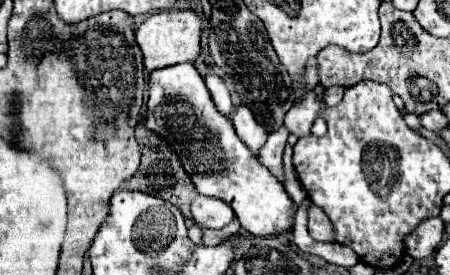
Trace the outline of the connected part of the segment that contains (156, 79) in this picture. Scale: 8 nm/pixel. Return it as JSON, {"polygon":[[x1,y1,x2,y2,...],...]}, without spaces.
{"polygon":[[192,62,174,64,162,70,154,70,148,80,148,112,146,112,146,128,158,132,162,138,166,138,180,154,182,164,186,166,186,172,190,174,196,190,204,196,214,196,230,204,236,218,240,220,240,226,250,232,252,236,278,236,294,226,294,200,284,190,284,186,272,176,266,166,256,162,256,156,248,150,248,146,238,138,234,132,232,122,218,114,210,92,206,90,206,84]]}

